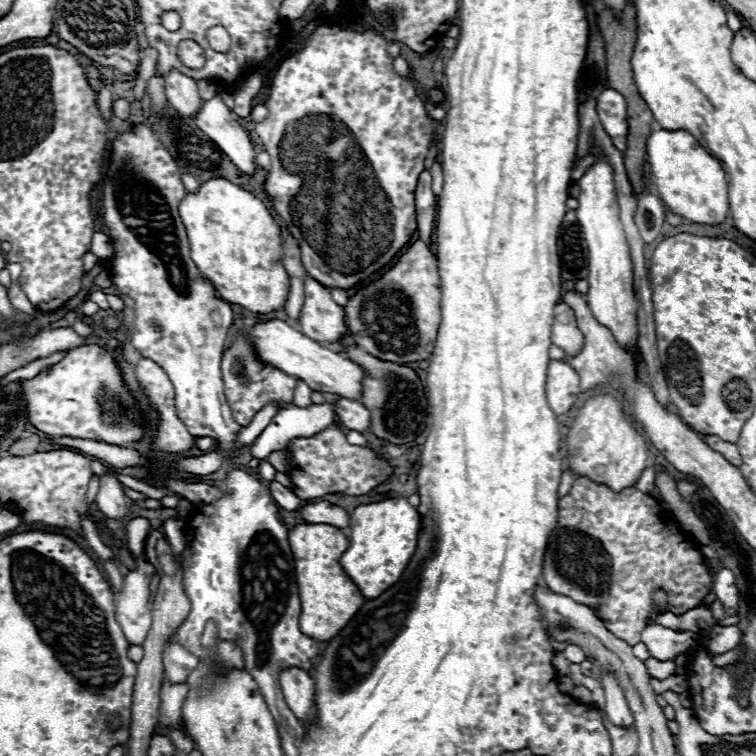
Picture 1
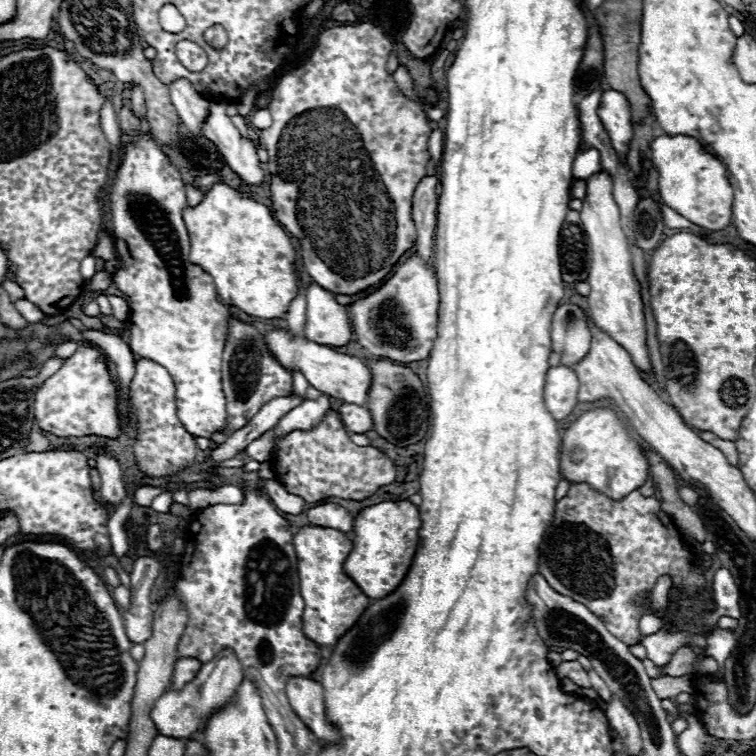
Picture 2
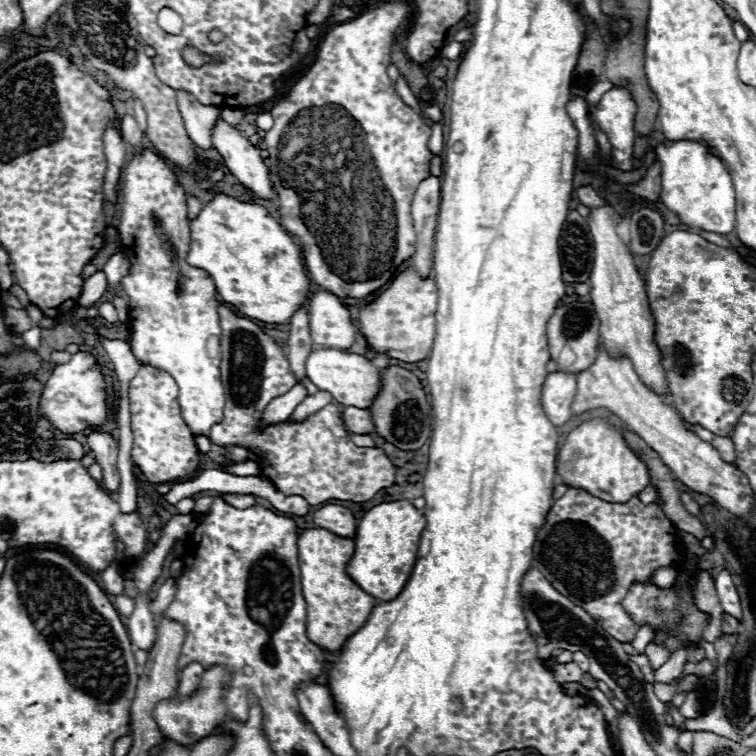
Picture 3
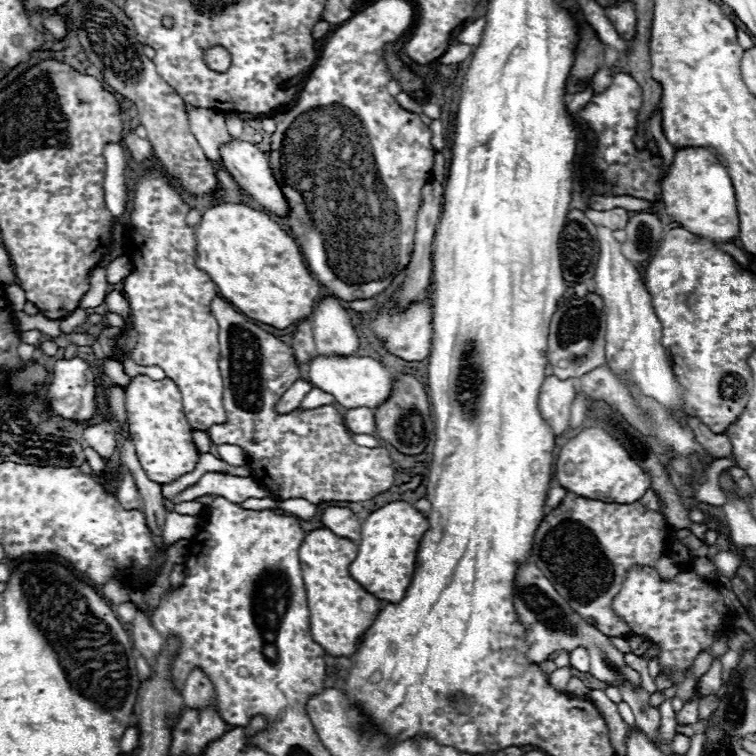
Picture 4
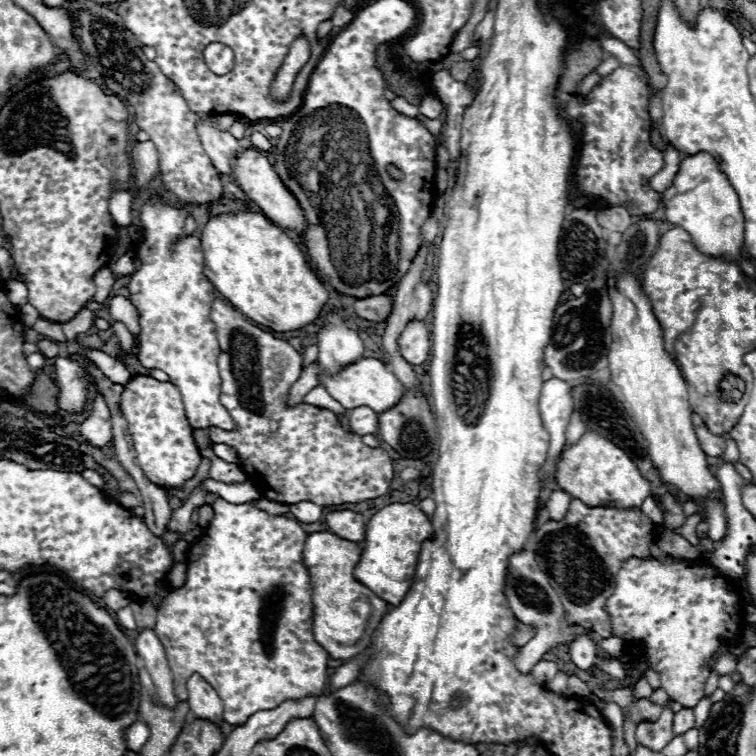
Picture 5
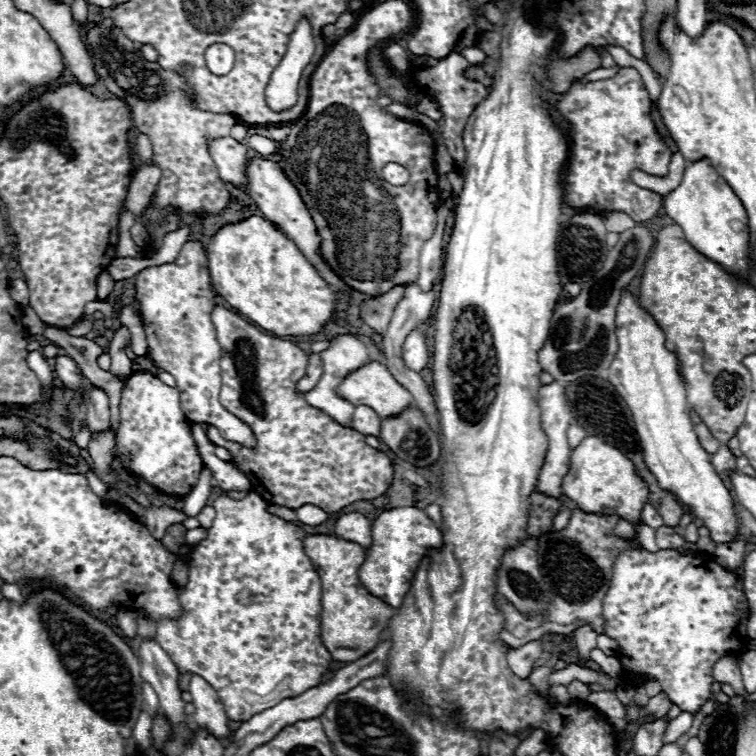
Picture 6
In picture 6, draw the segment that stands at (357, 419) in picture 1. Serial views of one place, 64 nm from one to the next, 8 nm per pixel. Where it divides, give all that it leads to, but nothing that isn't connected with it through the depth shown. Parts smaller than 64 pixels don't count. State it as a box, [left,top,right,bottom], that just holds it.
[352,406,382,436]

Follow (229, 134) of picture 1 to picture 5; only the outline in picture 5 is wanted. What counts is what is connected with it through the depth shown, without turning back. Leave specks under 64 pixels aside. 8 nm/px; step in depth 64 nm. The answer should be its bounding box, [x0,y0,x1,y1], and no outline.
[232,148,306,232]

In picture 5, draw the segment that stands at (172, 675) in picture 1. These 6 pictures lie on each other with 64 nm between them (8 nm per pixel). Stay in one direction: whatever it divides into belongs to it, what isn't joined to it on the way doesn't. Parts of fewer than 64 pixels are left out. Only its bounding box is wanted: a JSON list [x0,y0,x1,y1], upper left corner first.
[188,674,222,722]

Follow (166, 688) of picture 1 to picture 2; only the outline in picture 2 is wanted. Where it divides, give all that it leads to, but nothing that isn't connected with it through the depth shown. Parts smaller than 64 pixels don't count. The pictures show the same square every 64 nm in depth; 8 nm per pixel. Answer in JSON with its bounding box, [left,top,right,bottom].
[152,648,242,740]

